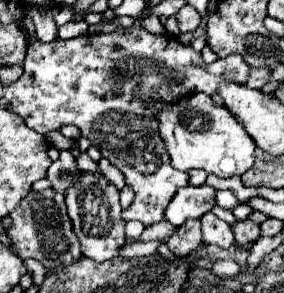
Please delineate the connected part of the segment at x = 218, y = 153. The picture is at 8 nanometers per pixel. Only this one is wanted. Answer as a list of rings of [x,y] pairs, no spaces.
[[[194,92],[180,98],[178,104],[152,102],[150,106],[156,110],[158,130],[174,168],[184,172],[200,168],[220,178],[244,174],[252,168],[256,150],[254,140],[246,134],[246,130],[242,130],[242,126],[238,126],[238,120],[224,106],[214,106],[206,94]]]

